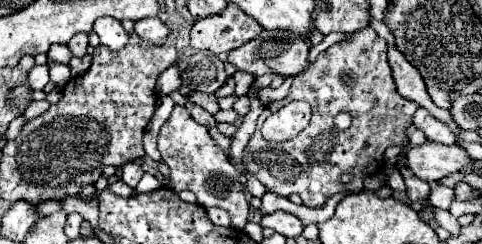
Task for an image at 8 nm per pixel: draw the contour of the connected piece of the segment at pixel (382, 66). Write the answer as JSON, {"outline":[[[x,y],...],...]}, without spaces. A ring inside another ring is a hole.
{"outline":[[[366,26],[366,28],[350,34],[350,38],[346,38],[346,40],[330,46],[328,50],[324,50],[310,64],[310,68],[304,70],[304,74],[294,76],[288,96],[282,102],[270,104],[270,110],[274,112],[274,110],[286,106],[288,102],[304,100],[304,96],[306,96],[306,100],[310,100],[310,104],[312,104],[312,120],[310,120],[308,128],[304,128],[304,132],[300,132],[296,138],[286,140],[286,142],[268,142],[260,134],[260,126],[268,118],[268,114],[266,112],[260,114],[258,128],[256,128],[254,136],[250,138],[250,142],[246,146],[246,152],[244,152],[244,158],[242,158],[248,172],[252,172],[270,192],[274,192],[278,196],[284,196],[284,198],[288,198],[290,194],[298,194],[302,198],[302,204],[310,206],[310,208],[324,206],[326,200],[332,194],[338,194],[338,192],[360,192],[364,188],[362,180],[366,178],[366,174],[370,174],[370,170],[374,166],[376,168],[380,166],[384,150],[388,146],[394,146],[394,144],[408,144],[406,126],[412,124],[412,116],[418,110],[418,104],[398,96],[398,92],[394,88],[390,66],[388,66],[388,60],[386,60],[386,50],[388,50],[386,40],[380,38],[370,26]],[[344,70],[354,74],[354,84],[352,86],[344,86],[340,82],[340,72],[344,72]],[[338,112],[348,112],[352,116],[352,126],[344,132],[336,130],[334,122],[332,122]],[[344,172],[350,172],[354,176],[352,182],[348,182],[348,184],[340,182],[340,174],[344,174]]]}

